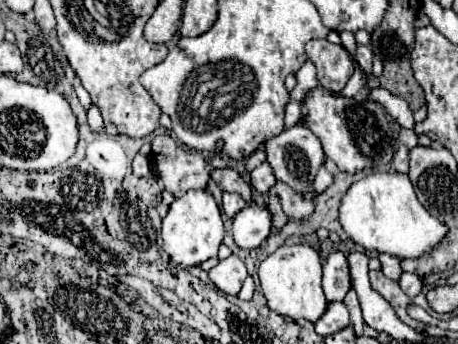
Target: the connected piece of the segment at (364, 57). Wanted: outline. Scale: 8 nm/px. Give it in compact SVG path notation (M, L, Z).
M358 45L358 49L356 49L356 59L358 59L360 67L370 75L370 73L372 73L372 51L370 51L370 47Z

